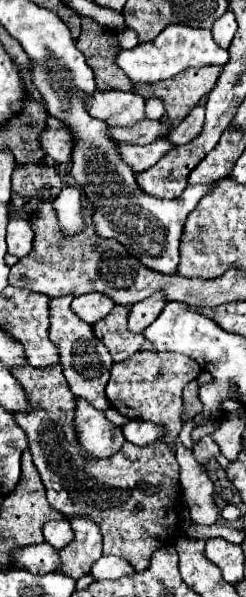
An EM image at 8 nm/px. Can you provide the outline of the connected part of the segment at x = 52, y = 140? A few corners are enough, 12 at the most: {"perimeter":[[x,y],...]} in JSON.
{"perimeter":[[47,128],[43,150],[57,164],[71,162],[75,138]]}

